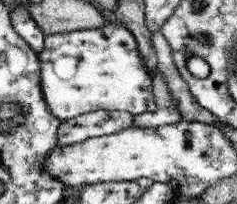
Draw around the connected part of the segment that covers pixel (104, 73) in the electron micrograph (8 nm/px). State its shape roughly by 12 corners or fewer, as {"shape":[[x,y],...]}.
{"shape":[[133,31],[45,35],[44,96],[60,121],[153,111]]}

